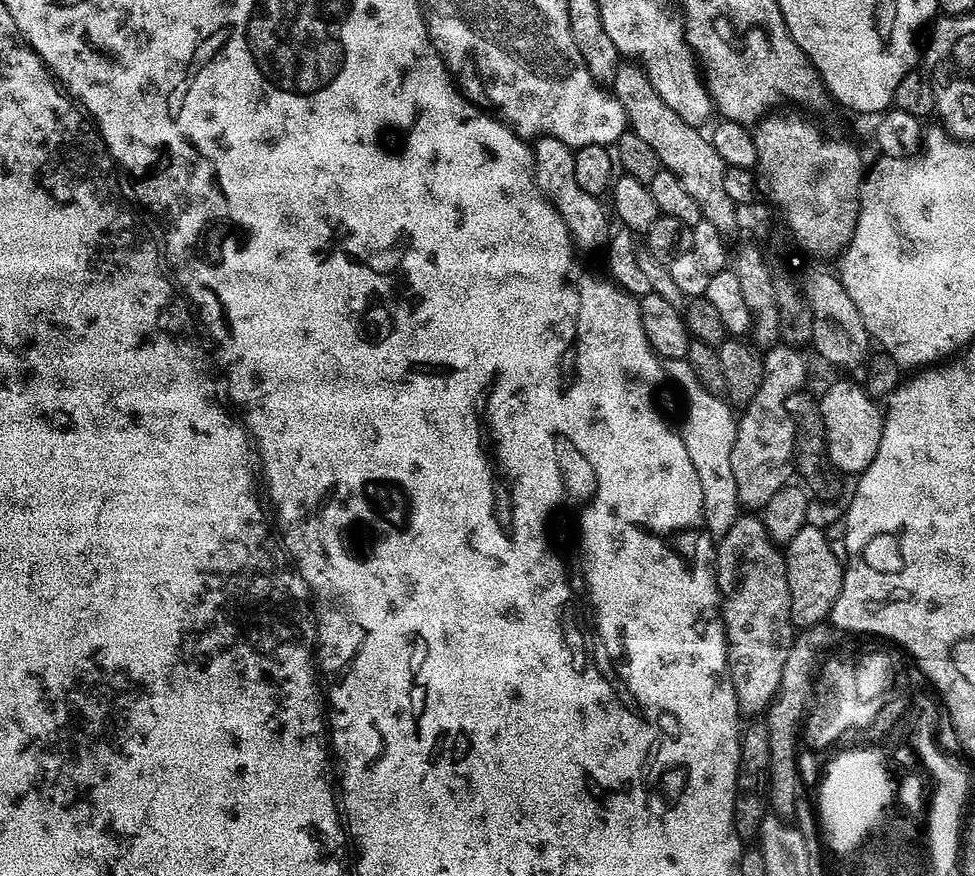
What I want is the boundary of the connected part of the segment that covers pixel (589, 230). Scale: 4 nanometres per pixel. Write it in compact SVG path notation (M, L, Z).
M538 136L535 137L534 143L531 145L532 149L532 176L536 180L536 185L540 188L540 191L547 196L548 200L553 204L554 207L558 210L558 214L562 218L562 222L566 222L566 226L568 227L568 233L572 235L572 242L576 245L577 249L581 253L584 252L592 252L595 248L603 249L605 247L606 241L610 235L610 227L608 228L608 216L609 213L606 211L604 213L604 208L600 203L602 203L601 197L598 196L591 196L590 194L586 194L586 190L582 190L582 186L578 186L578 182L574 182L574 151L571 148L566 146L566 142L562 142L558 138L554 138L553 136Z

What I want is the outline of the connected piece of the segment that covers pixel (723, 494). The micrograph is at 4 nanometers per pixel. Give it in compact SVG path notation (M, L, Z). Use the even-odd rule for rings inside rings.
M686 358L667 361L666 376L669 381L673 380L684 391L684 421L678 424L678 431L690 454L690 462L694 462L698 482L702 482L705 517L711 523L713 520L718 526L717 529L729 528L738 515L734 470L730 470L730 450L734 450L734 438L738 423L734 412L732 416L733 405L717 393L707 392L702 386L702 382L698 382L698 378Z

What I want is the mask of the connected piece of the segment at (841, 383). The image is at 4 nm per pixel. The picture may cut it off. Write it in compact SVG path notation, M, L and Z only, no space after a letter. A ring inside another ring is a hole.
M836 380L821 396L818 396L822 422L826 430L828 457L837 473L865 472L878 454L878 442L882 442L884 412L859 383L852 380Z

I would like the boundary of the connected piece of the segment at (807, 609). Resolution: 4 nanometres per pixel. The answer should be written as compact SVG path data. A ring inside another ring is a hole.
M812 522L805 523L798 534L786 546L786 559L788 561L788 589L790 590L790 619L797 629L813 628L815 624L823 624L832 615L832 607L842 590L844 581L844 564L830 550L829 540L824 536L823 527L815 528Z

